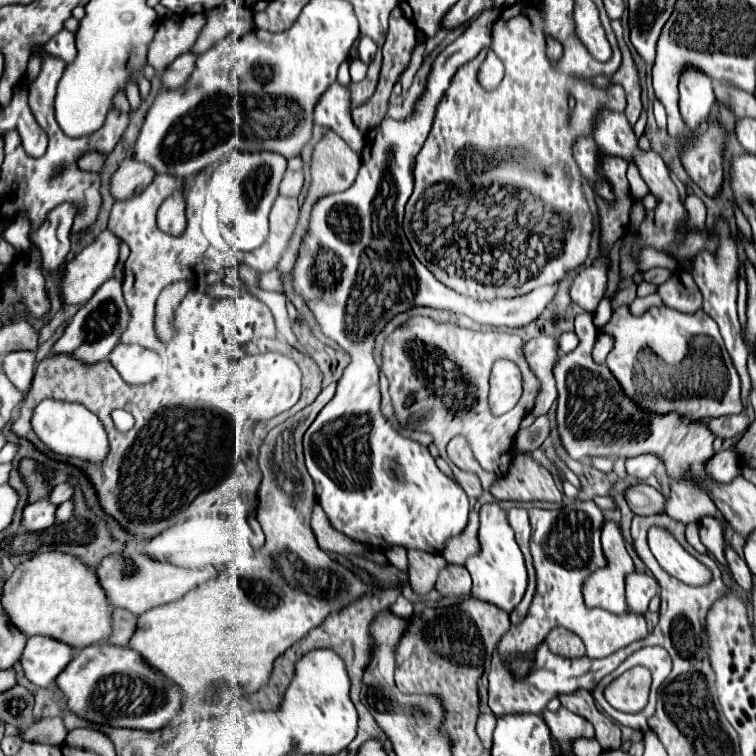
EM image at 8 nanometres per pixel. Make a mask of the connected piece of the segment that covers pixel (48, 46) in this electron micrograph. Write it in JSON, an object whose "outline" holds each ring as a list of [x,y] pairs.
{"outline":[[[62,30],[44,44],[42,52],[44,54],[54,54],[54,56],[66,60],[66,62],[72,62],[76,58],[76,38],[74,38],[72,32]]]}

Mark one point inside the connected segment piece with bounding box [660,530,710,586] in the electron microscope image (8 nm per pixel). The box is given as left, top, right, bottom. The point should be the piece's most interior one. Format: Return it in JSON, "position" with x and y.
{"position":[693,572]}

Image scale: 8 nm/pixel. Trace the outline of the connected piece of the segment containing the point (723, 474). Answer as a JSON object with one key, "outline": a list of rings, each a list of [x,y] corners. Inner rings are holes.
{"outline":[[[722,450],[708,460],[706,472],[712,474],[716,482],[732,482],[740,474],[740,462],[732,450]]]}

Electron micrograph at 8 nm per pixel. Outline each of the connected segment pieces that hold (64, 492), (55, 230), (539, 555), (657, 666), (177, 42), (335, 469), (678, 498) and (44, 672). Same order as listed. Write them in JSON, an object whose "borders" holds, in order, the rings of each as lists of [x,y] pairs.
{"borders":[[[[64,482],[64,484],[58,484],[56,488],[52,488],[52,492],[48,496],[48,502],[54,504],[54,506],[58,506],[58,504],[70,500],[70,496],[72,496],[72,486]]],[[[68,202],[54,208],[38,230],[30,232],[30,240],[40,248],[44,268],[56,274],[66,262],[66,254],[70,250],[70,228],[76,214],[76,206]]],[[[576,502],[572,506],[564,506],[564,510],[530,512],[530,552],[536,568],[536,592],[526,618],[518,626],[512,626],[498,644],[500,658],[504,658],[504,664],[508,670],[512,670],[514,678],[526,678],[530,674],[538,646],[556,626],[578,634],[586,646],[588,658],[606,658],[620,648],[644,638],[648,634],[644,616],[616,616],[608,610],[588,608],[580,592],[584,578],[608,564],[600,544],[600,530],[604,524],[602,510],[594,502]]],[[[646,646],[646,648],[640,648],[638,652],[634,652],[630,658],[626,658],[612,674],[622,674],[626,670],[630,670],[632,666],[646,666],[650,672],[652,672],[652,690],[656,692],[660,688],[660,684],[666,680],[666,676],[670,674],[672,670],[672,658],[666,654],[664,648],[660,646]]],[[[194,14],[184,18],[182,22],[164,18],[156,30],[154,40],[150,42],[150,50],[148,50],[148,64],[162,72],[166,66],[172,64],[172,60],[176,60],[180,54],[190,52],[190,48],[194,46],[200,30],[206,24],[206,16],[204,14]]],[[[484,10],[458,40],[438,54],[424,94],[406,120],[386,116],[378,128],[366,134],[362,166],[354,184],[314,204],[308,232],[292,268],[292,286],[310,308],[320,332],[340,344],[352,358],[338,382],[336,396],[322,408],[304,434],[306,468],[330,524],[354,542],[382,552],[394,544],[406,550],[442,552],[444,542],[464,530],[470,504],[466,492],[436,466],[428,448],[400,436],[382,416],[378,364],[374,360],[376,334],[384,330],[390,318],[414,306],[466,314],[492,326],[520,328],[540,316],[558,288],[556,284],[542,286],[524,296],[492,302],[472,300],[438,282],[412,254],[402,232],[404,206],[414,184],[414,160],[430,134],[436,106],[458,66],[490,46],[490,30],[498,14],[500,10]]],[[[674,482],[664,514],[668,514],[676,522],[688,524],[698,522],[704,516],[716,516],[718,510],[712,504],[710,496],[700,490],[696,482]]],[[[32,636],[26,640],[20,664],[24,678],[40,688],[52,688],[56,676],[72,660],[72,648],[64,642],[56,642],[44,636]]]]}

